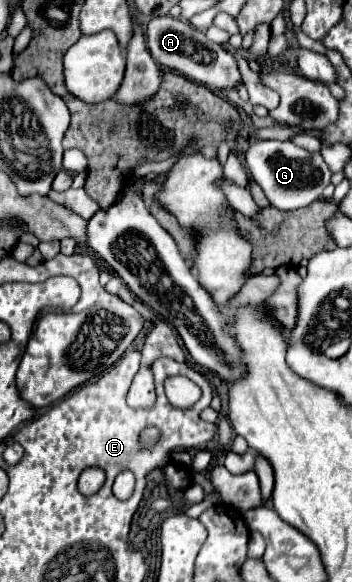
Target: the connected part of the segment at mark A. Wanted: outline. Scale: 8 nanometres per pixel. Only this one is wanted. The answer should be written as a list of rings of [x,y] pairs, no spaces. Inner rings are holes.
[[[170,16],[152,18],[148,22],[146,36],[148,36],[148,50],[158,64],[184,74],[194,82],[208,86],[212,92],[220,94],[222,88],[236,88],[238,84],[242,84],[236,58],[228,50],[224,50],[220,44],[206,40],[204,32],[192,28],[188,22],[182,22]]]

